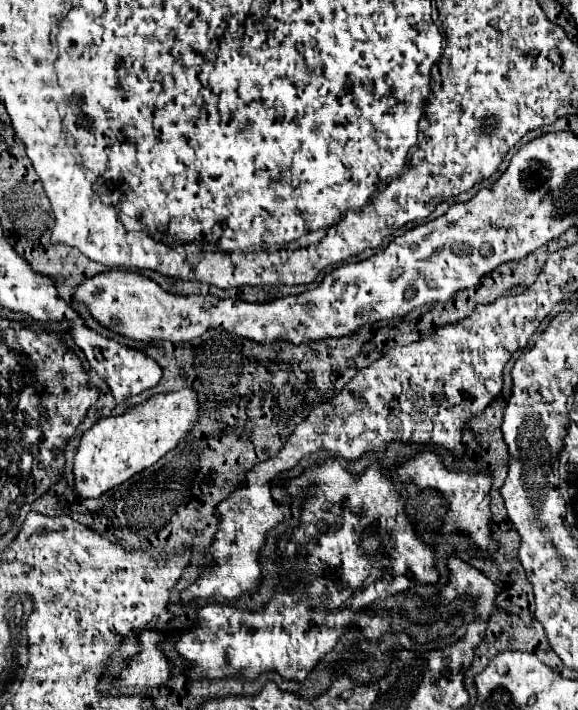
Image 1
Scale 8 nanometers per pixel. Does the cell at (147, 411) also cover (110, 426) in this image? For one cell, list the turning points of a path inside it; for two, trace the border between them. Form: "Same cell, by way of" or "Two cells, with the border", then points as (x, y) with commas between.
Same cell, by way of (131, 422), (110, 432)

